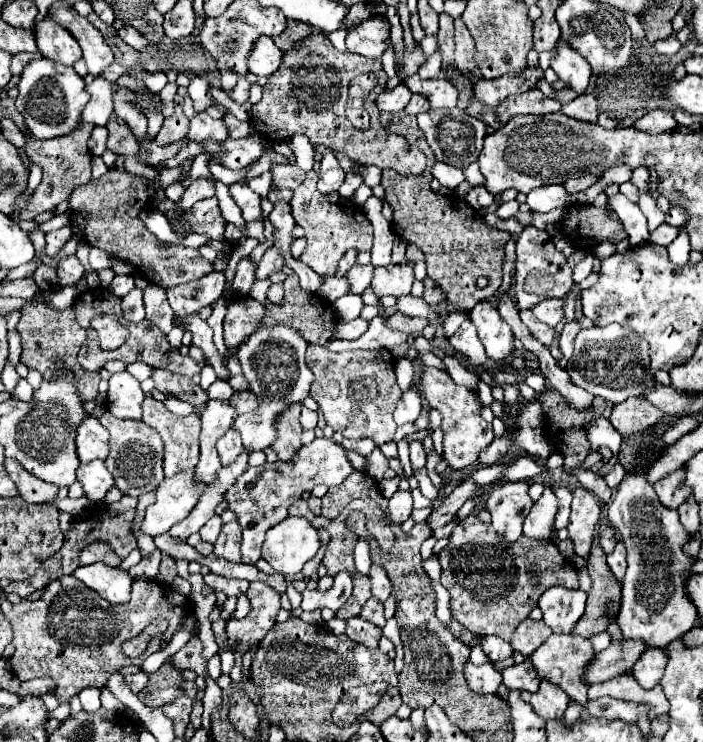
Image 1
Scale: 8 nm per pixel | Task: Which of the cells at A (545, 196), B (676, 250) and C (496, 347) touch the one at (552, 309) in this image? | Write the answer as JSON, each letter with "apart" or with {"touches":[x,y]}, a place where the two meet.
{"A":"apart","B":"apart","C":"apart"}

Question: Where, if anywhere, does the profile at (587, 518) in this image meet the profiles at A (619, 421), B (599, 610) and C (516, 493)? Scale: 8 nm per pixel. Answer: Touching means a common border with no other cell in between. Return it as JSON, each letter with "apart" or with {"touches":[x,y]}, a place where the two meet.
{"A":"apart","B":{"touches":[590,549]},"C":"apart"}

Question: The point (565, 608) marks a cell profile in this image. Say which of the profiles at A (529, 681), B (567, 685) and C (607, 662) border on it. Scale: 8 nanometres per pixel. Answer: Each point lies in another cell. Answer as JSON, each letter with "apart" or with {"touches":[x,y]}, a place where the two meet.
{"A":"apart","B":{"touches":[561,633]},"C":"apart"}

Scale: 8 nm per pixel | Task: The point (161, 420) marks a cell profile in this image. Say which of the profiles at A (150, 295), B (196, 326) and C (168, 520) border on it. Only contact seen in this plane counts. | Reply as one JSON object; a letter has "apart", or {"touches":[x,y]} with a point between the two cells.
{"A":"apart","B":"apart","C":{"touches":[178,472]}}

